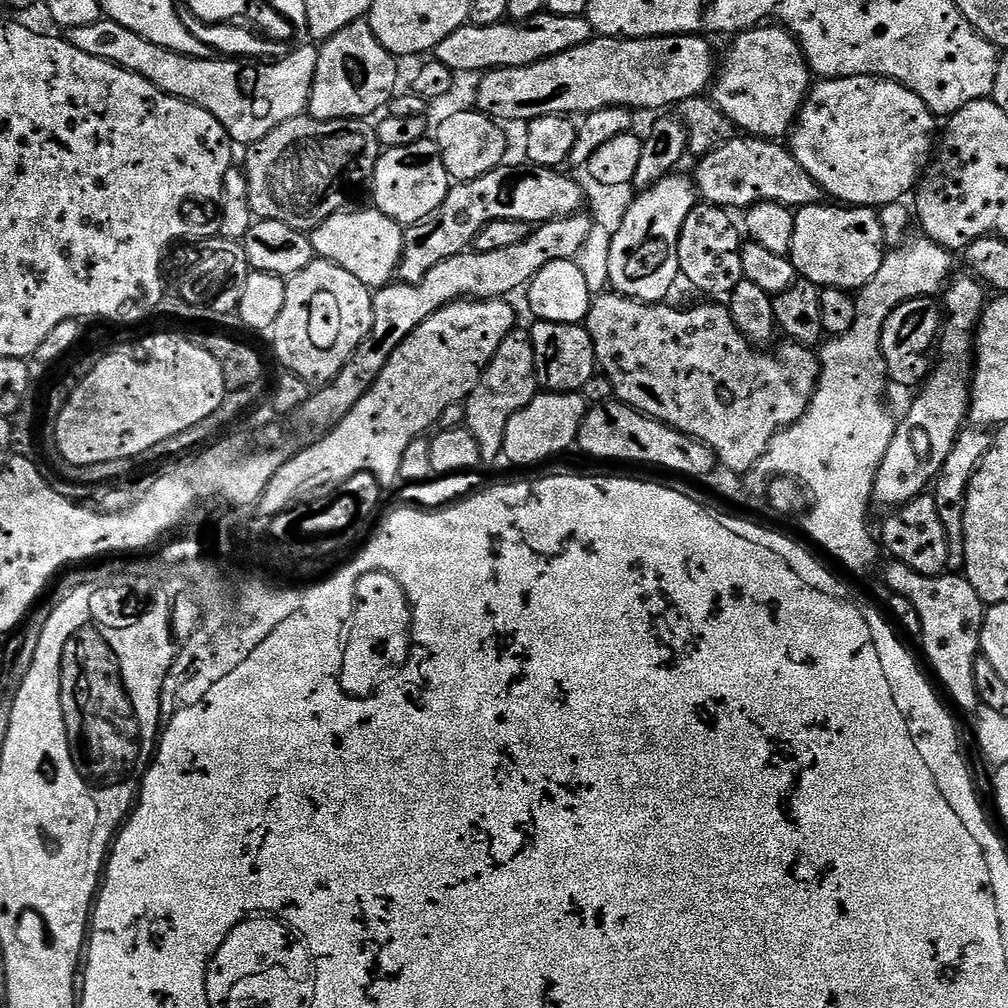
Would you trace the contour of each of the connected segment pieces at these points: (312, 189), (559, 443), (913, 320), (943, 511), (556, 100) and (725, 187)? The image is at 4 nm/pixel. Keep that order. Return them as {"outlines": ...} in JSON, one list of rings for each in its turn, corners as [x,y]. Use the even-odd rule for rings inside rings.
{"outlines":[[[[305,114],[274,126],[270,134],[247,149],[248,157],[242,161],[253,217],[277,220],[311,233],[335,212],[361,203],[376,173],[381,151],[375,127],[364,118],[314,120]]],[[[541,391],[522,410],[518,410],[510,418],[510,426],[506,426],[506,438],[504,439],[503,459],[512,464],[540,464],[559,452],[564,452],[568,447],[577,443],[580,427],[584,421],[584,415],[590,405],[580,392],[550,392]]],[[[919,296],[910,302],[902,302],[890,318],[886,318],[886,326],[882,330],[882,354],[888,364],[888,380],[901,384],[904,388],[915,389],[923,385],[930,371],[930,360],[924,355],[933,351],[942,331],[942,308],[933,297]]],[[[965,426],[960,429],[954,446],[950,446],[950,454],[946,454],[946,462],[938,470],[930,494],[934,504],[938,506],[938,518],[942,518],[942,530],[946,532],[948,543],[948,562],[952,566],[964,563],[964,519],[966,518],[966,494],[968,484],[972,480],[980,460],[988,453],[992,445],[993,433],[984,426]]],[[[700,34],[694,36],[637,36],[635,38],[602,36],[593,38],[587,40],[582,46],[574,46],[574,50],[566,50],[557,56],[539,60],[536,64],[527,64],[526,66],[518,66],[517,68],[494,68],[485,71],[479,77],[479,80],[481,79],[480,82],[478,81],[475,85],[474,104],[484,115],[492,117],[497,122],[505,122],[504,120],[521,120],[521,122],[527,122],[534,118],[542,118],[543,116],[576,114],[572,112],[587,114],[594,110],[602,110],[603,108],[627,108],[629,110],[637,110],[636,108],[664,108],[660,110],[668,110],[680,104],[686,98],[694,98],[709,91],[710,85],[713,83],[718,71],[718,56],[712,53],[712,44],[708,40],[711,39],[705,38]]],[[[747,134],[718,146],[695,161],[694,183],[699,199],[725,210],[747,210],[762,202],[787,204],[795,210],[822,200],[820,184],[798,166],[787,147],[775,140],[762,140]]]]}

